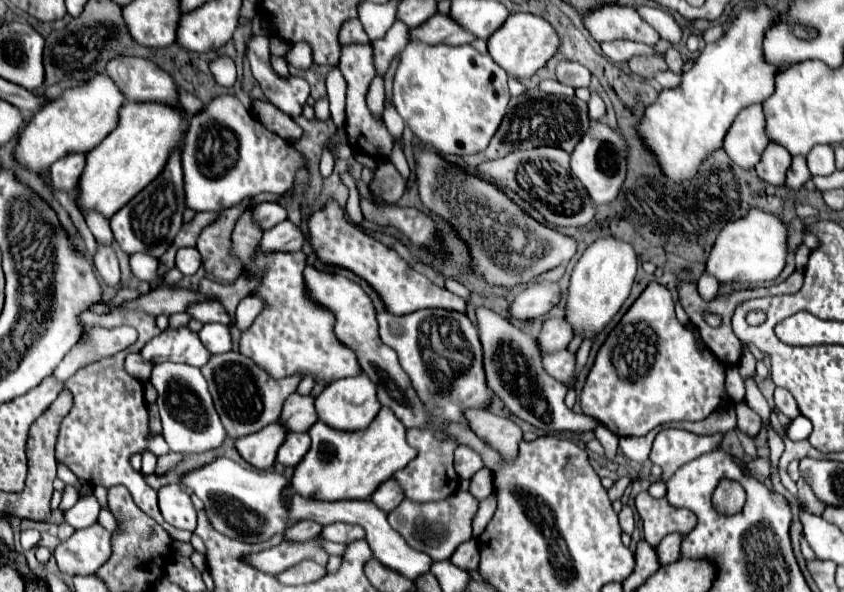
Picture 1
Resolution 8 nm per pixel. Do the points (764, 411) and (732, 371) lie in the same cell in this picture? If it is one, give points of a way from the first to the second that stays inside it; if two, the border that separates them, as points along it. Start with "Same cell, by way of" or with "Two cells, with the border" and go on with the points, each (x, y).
Two cells, with the border (744, 379), (744, 385), (746, 388), (744, 401)

